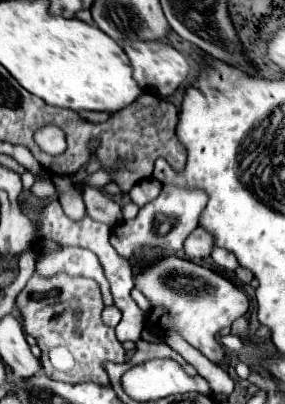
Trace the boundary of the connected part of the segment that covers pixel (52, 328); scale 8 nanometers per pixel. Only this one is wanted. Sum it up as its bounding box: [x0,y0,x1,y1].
[16,273,126,383]

